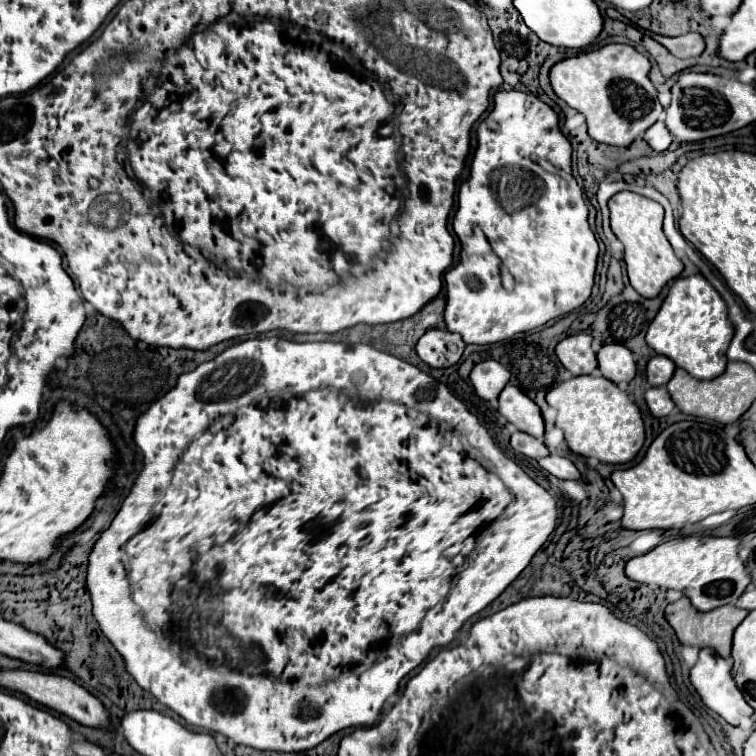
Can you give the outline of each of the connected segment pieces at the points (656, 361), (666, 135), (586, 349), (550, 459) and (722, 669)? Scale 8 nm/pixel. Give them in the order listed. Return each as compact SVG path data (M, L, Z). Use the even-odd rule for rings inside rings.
M655 355L647 363L647 383L649 387L661 387L665 385L675 373L675 363L669 357Z
M657 121L653 127L647 129L647 133L645 133L643 139L645 139L655 151L665 151L665 149L671 145L673 135L669 133L669 129L665 127L663 121Z
M579 333L579 335L571 335L559 341L559 345L555 347L555 353L561 365L573 375L589 375L597 367L597 359L591 349L591 341L593 341L591 335Z
M547 455L543 459L537 461L545 471L549 471L551 475L555 475L557 479L579 479L581 473L577 471L577 467L565 459L565 457L559 457L559 455Z
M701 649L699 661L689 671L689 679L703 703L729 725L739 725L753 715L743 693L733 685L731 659L721 659L713 649ZM727 683L731 683L731 691L727 691Z

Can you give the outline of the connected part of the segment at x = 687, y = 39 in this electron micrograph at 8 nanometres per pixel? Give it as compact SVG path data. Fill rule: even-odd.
M648 32L648 35L679 59L699 57L705 49L705 39L699 33L685 33L677 37L663 37L663 35L655 35L652 32Z

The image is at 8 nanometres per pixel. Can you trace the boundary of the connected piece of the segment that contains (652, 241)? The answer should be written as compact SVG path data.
M621 191L609 199L609 211L611 229L617 235L617 239L625 245L625 263L631 287L641 297L657 297L659 291L671 279L679 277L683 271L683 263L677 259L673 247L667 243L667 237L663 235L663 207L643 195Z

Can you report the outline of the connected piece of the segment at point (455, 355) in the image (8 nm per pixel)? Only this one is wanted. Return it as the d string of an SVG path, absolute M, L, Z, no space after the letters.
M427 329L425 335L417 343L419 357L429 367L451 367L455 365L465 349L465 341L459 333L441 331L441 329Z

